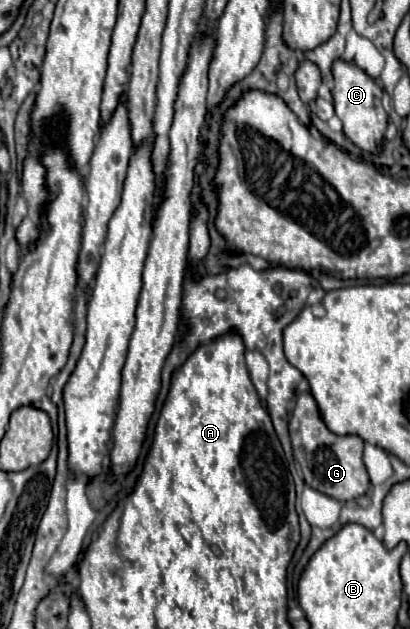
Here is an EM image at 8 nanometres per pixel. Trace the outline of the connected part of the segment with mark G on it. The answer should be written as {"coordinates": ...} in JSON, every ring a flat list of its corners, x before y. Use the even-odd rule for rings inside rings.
{"coordinates":[[295,392,295,408,289,418,289,434,293,456,303,472,305,482,311,488,345,502,355,500,367,492,369,476,361,460,363,440,359,436,337,436,331,430,327,430,311,394]]}

